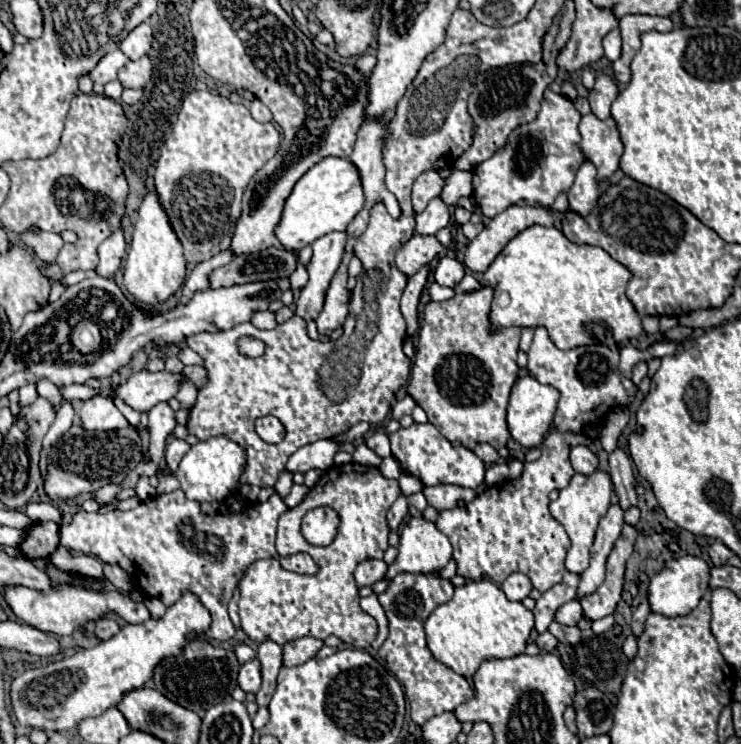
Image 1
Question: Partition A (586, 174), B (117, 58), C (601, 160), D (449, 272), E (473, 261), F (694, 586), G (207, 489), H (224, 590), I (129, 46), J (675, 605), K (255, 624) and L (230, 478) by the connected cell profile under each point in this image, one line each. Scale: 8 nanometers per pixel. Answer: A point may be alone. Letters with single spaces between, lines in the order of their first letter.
A
B
C
D
E
F J
G L
H
I
K

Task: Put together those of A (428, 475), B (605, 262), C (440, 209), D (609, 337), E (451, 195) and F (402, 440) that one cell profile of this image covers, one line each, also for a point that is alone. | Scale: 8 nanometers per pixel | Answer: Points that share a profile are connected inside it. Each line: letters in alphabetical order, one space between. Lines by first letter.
A F
B D
C
E

